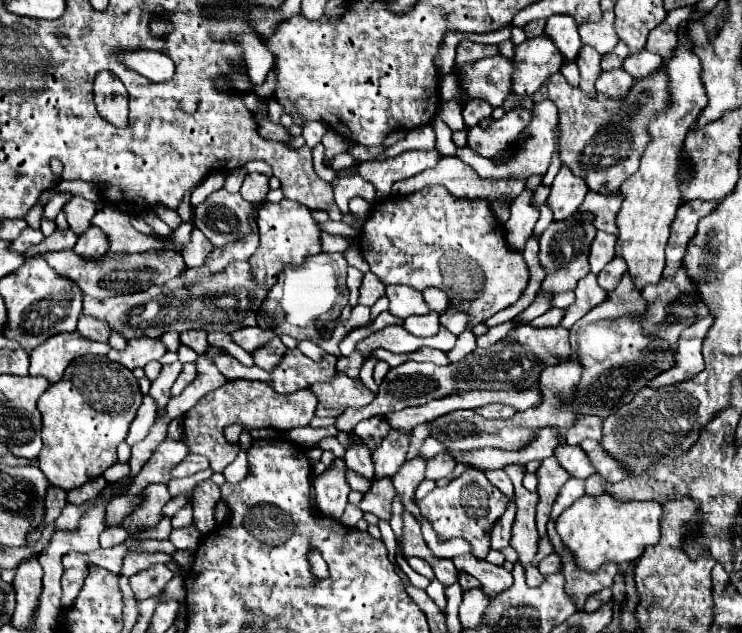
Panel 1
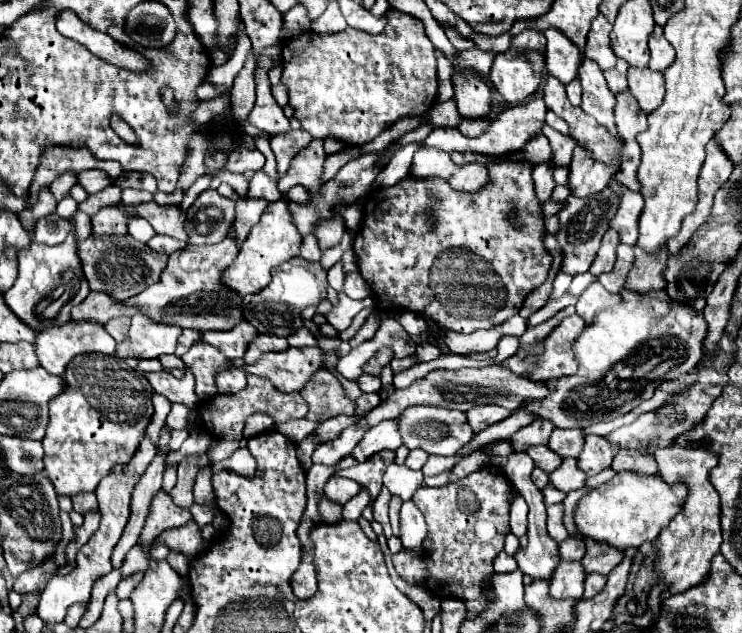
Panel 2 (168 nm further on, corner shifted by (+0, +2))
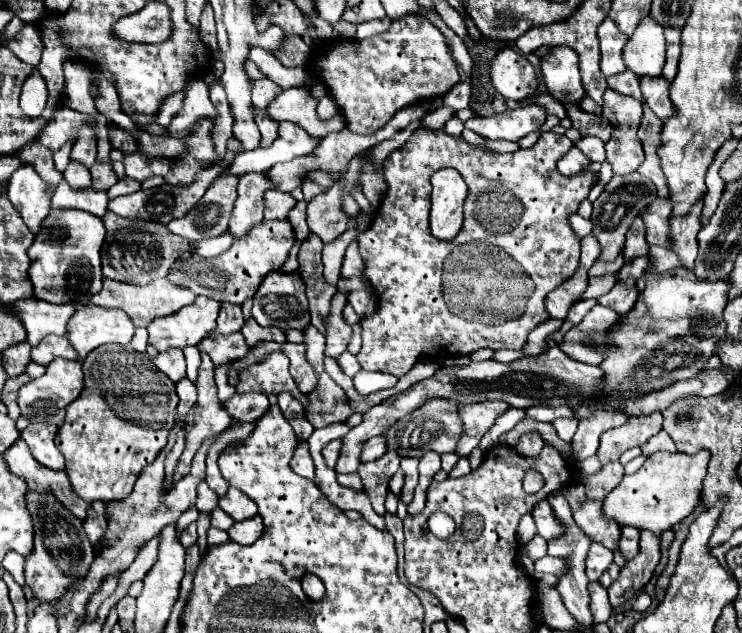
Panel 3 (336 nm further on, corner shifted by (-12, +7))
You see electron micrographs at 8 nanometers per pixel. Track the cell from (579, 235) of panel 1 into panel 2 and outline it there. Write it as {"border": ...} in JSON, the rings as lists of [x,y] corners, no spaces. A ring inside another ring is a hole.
{"border":[[[608,187],[604,191],[600,191],[600,193],[596,193],[594,197],[584,197],[584,199],[568,197],[564,201],[562,211],[556,213],[560,229],[554,235],[558,245],[562,247],[562,253],[564,253],[562,269],[560,269],[562,273],[580,275],[580,273],[586,273],[590,269],[590,265],[592,265],[592,261],[596,257],[596,251],[600,247],[600,239],[608,231],[608,219],[614,217],[616,207],[618,207],[618,197]]]}

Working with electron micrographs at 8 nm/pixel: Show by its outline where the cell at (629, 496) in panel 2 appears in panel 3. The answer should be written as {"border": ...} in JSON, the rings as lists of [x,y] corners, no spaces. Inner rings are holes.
{"border":[[[700,450],[696,454],[684,452],[656,452],[638,472],[624,476],[624,480],[604,498],[604,514],[616,518],[622,526],[634,526],[638,530],[650,530],[662,534],[674,524],[682,522],[700,504],[702,480],[706,476],[710,452]]]}

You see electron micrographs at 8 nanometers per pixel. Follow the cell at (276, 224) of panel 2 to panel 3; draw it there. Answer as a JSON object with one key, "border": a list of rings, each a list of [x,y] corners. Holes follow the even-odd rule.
{"border":[[[264,220],[260,224],[254,224],[244,240],[234,240],[234,244],[216,258],[198,260],[196,254],[190,254],[186,260],[176,262],[168,272],[168,280],[176,286],[192,290],[194,294],[204,294],[218,302],[242,304],[256,294],[266,274],[282,268],[292,246],[294,232],[288,220]]]}

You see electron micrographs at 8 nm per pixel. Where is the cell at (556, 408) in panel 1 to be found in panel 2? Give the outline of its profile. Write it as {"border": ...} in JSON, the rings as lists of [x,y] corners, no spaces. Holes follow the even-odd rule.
{"border":[[[416,405],[408,407],[400,417],[400,433],[404,439],[404,445],[408,449],[424,449],[430,455],[456,455],[458,449],[468,445],[474,437],[472,427],[468,425],[466,413],[444,409],[444,407],[430,407],[430,405]]]}

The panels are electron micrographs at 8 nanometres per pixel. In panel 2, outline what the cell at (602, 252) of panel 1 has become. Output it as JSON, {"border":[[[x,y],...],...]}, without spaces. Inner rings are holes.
{"border":[[[608,229],[608,233],[604,233],[604,241],[598,249],[598,255],[590,267],[590,273],[594,277],[598,277],[600,273],[608,273],[614,267],[616,261],[616,245],[618,245],[618,233],[614,229]]]}

